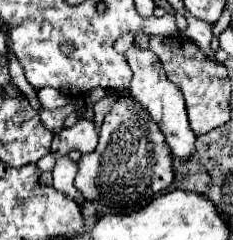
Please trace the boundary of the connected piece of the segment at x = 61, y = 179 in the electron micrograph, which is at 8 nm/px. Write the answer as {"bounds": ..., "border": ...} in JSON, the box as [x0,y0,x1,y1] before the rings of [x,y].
{"bounds":[53,157,87,205],"border":[[[59,157],[57,163],[55,163],[55,169],[53,169],[53,187],[71,197],[73,201],[77,201],[79,205],[85,205],[87,201],[83,199],[83,195],[79,195],[79,191],[73,187],[73,179],[77,175],[77,167],[75,167],[75,161],[71,161],[69,157]]]}

